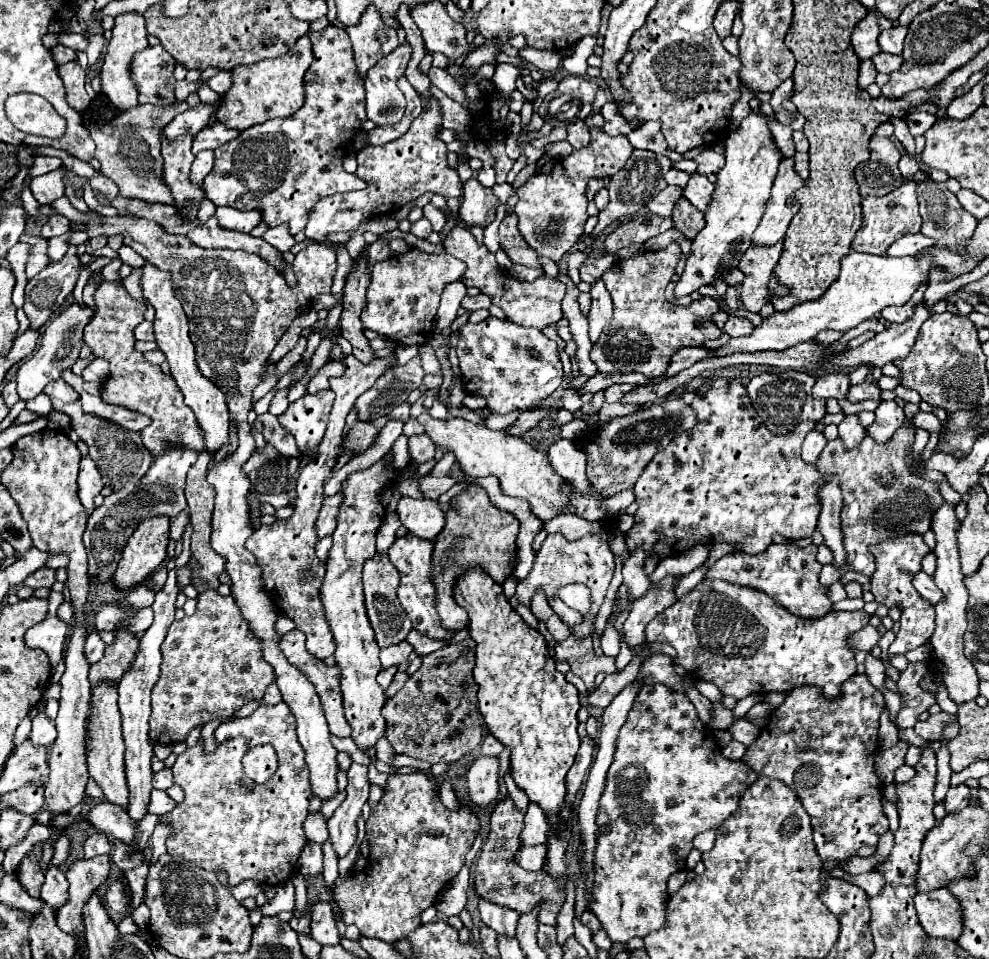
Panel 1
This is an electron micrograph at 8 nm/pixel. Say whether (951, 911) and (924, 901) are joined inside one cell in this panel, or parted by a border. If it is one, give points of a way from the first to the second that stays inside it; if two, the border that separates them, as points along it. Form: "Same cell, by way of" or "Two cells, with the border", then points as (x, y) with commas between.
Same cell, by way of (937, 910)

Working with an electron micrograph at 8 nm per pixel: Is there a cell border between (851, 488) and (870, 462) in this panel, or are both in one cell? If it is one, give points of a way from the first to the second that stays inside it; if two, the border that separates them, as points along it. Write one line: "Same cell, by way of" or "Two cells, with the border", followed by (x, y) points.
Same cell, by way of (864, 474)

